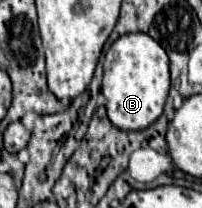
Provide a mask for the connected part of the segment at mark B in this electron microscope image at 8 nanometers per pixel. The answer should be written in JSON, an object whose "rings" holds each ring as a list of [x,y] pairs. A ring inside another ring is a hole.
{"rings":[[[147,33],[121,35],[105,53],[101,91],[107,99],[107,115],[111,123],[123,131],[139,131],[149,127],[161,113],[169,93],[169,59],[165,49]]]}

